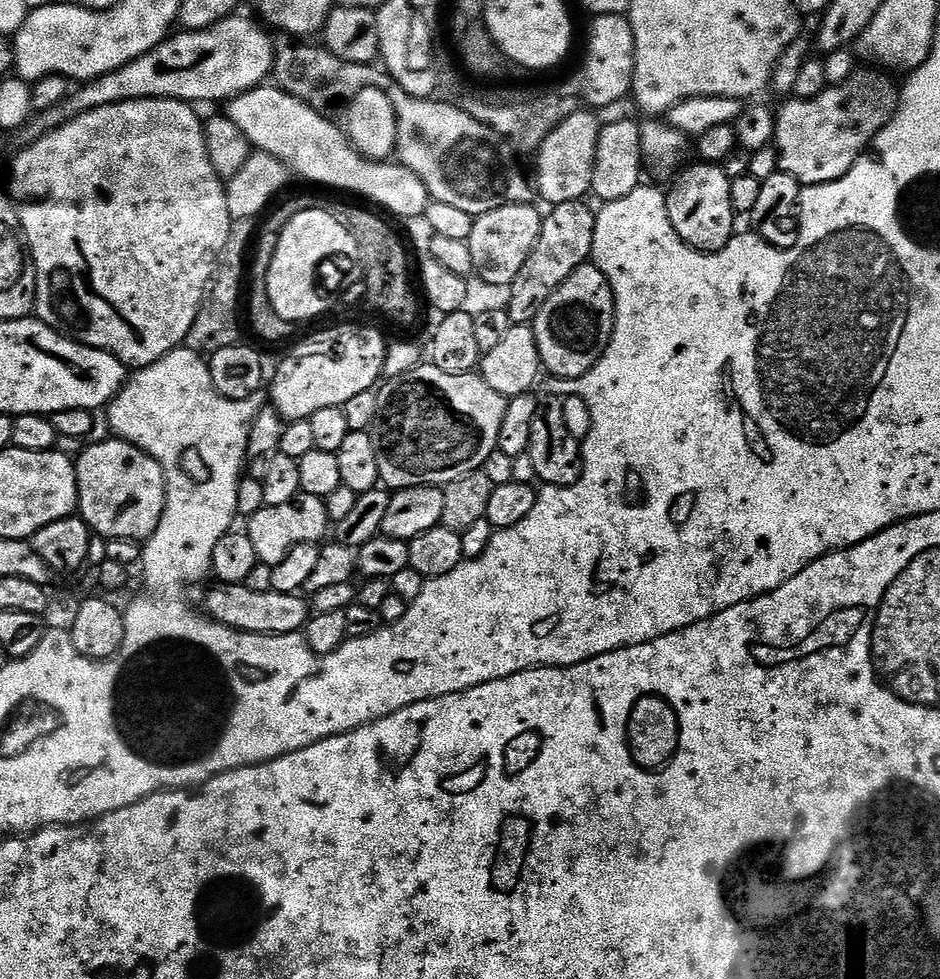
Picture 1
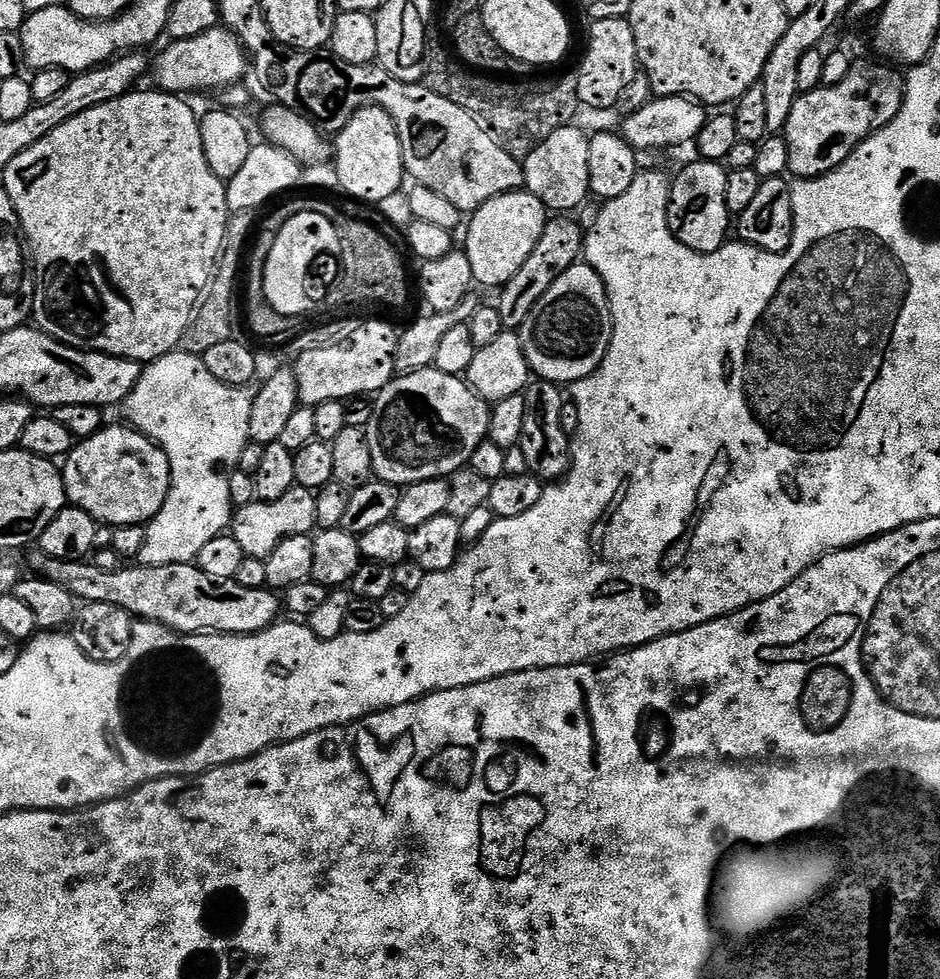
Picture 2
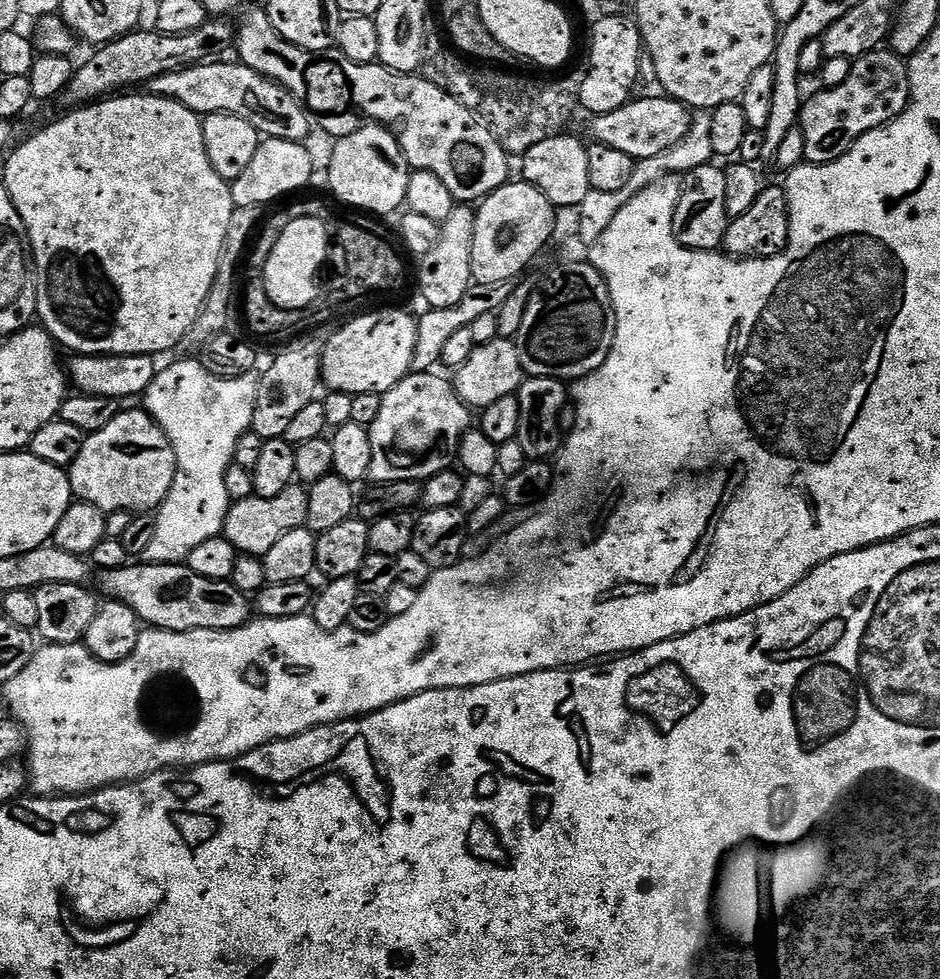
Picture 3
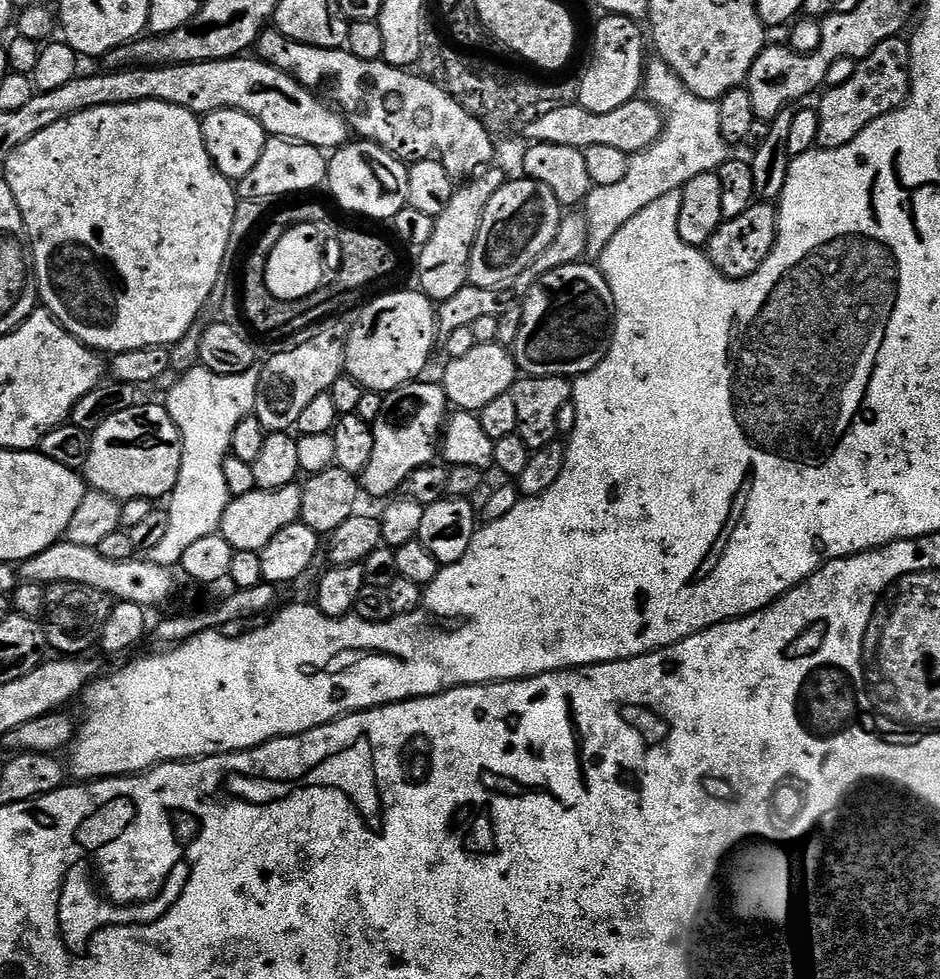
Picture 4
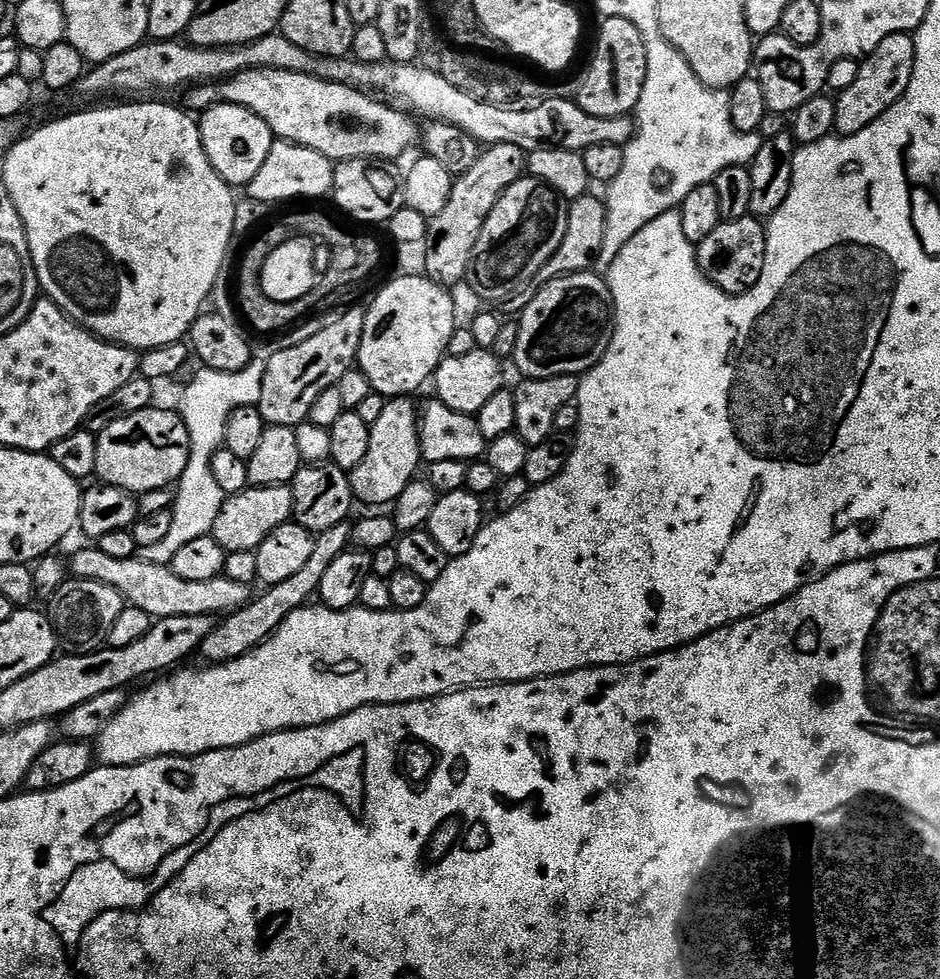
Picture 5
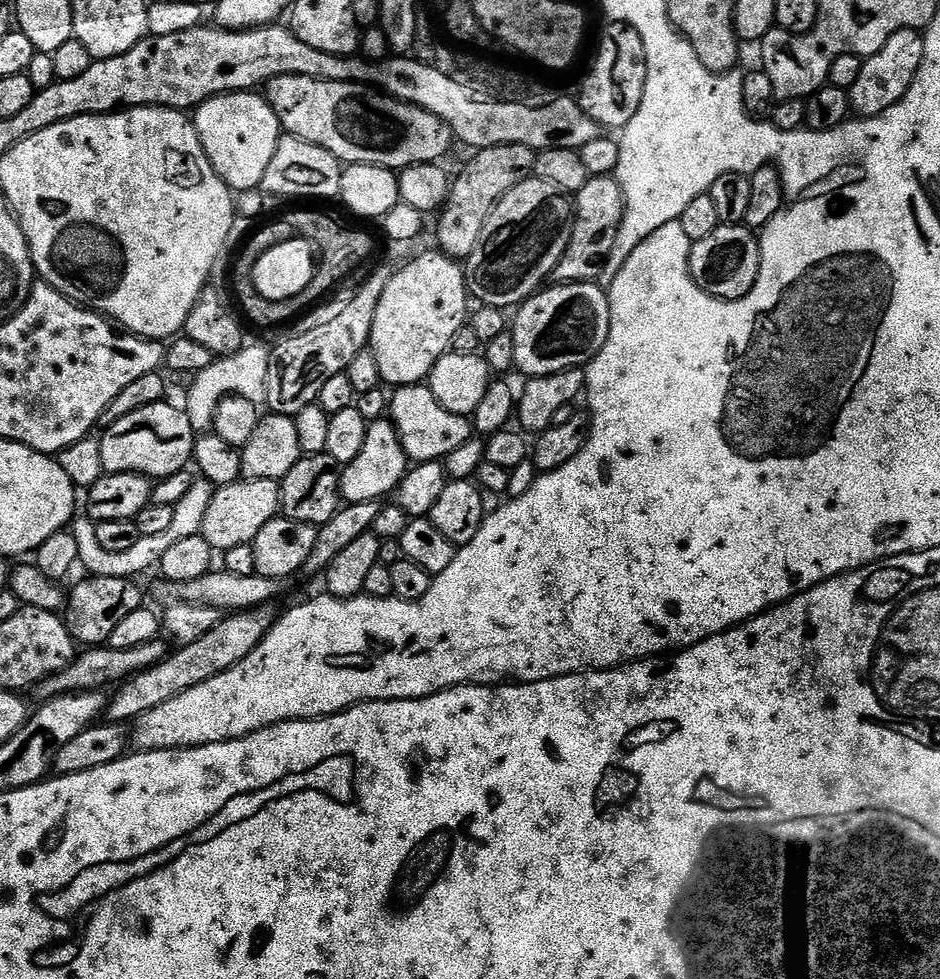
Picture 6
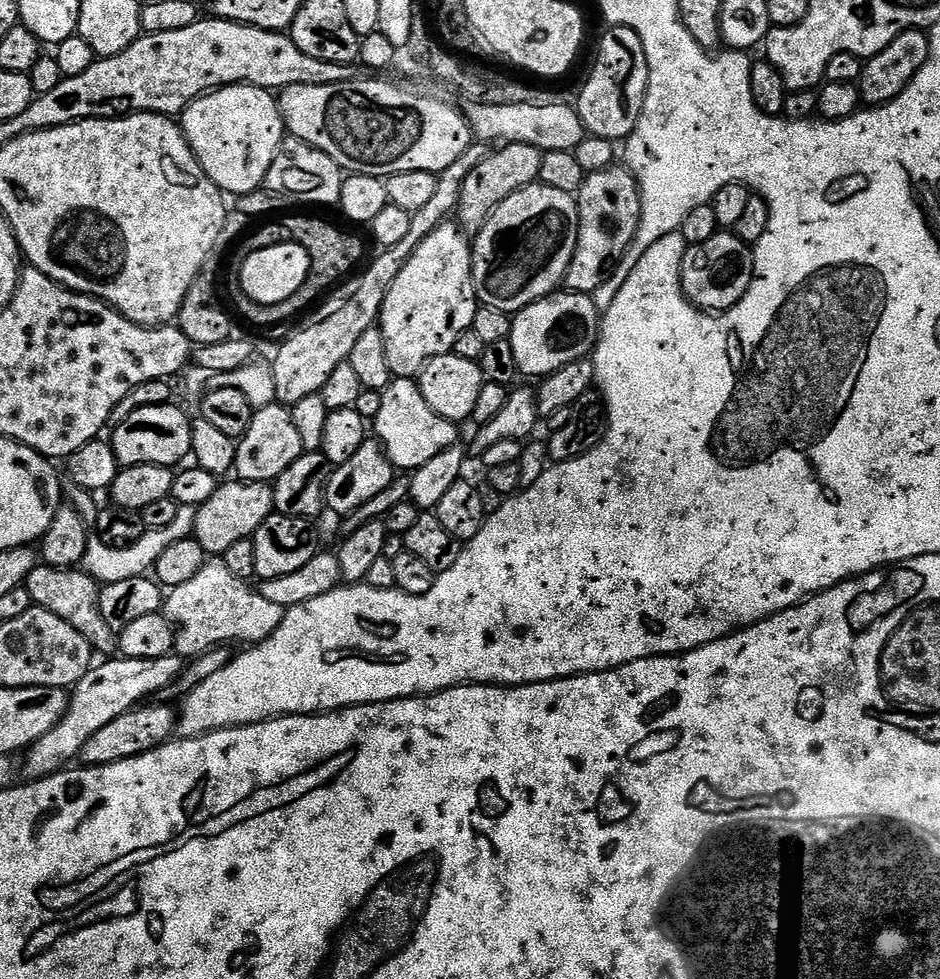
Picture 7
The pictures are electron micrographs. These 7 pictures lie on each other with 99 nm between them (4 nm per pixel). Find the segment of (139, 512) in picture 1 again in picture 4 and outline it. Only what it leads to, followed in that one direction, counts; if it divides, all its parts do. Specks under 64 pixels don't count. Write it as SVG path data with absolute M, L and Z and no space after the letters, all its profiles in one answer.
M137 402L130 410L122 410L122 414L114 414L114 418L106 418L106 422L102 422L102 426L98 426L96 432L91 433L88 441L88 457L86 458L86 466L82 470L82 475L86 481L87 487L94 492L102 494L110 494L121 502L130 498L142 498L143 500L159 501L158 498L167 497L174 490L174 486L178 482L178 474L182 466L182 438L178 426L174 422L174 418L170 418L167 407L163 403L160 404L144 404Z

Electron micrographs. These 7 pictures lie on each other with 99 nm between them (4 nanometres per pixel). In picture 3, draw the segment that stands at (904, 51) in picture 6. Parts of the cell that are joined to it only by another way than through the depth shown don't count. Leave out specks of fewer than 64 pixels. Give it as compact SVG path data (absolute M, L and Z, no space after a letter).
M884 46L852 61L852 73L850 78L846 78L846 82L842 82L842 86L824 88L819 91L814 93L809 100L807 97L803 101L798 121L798 126L802 130L802 142L805 143L804 159L809 164L829 164L842 158L842 154L849 152L854 142L862 138L862 134L880 128L889 120L895 120L896 117L902 115L908 109L908 101L912 98L905 57L899 56L898 53Z

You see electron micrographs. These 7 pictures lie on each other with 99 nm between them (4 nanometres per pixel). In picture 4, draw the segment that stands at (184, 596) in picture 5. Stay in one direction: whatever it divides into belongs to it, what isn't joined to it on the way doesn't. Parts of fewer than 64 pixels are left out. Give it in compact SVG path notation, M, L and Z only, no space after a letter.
M67 538L59 544L42 550L42 554L34 554L34 558L23 561L18 568L21 581L30 584L77 584L90 586L90 590L98 590L113 601L125 600L142 606L145 610L153 610L164 604L176 592L176 580L172 577L173 569L163 564L155 564L151 558L133 558L126 562L110 562L110 558L102 558L96 548L90 546L74 546Z

